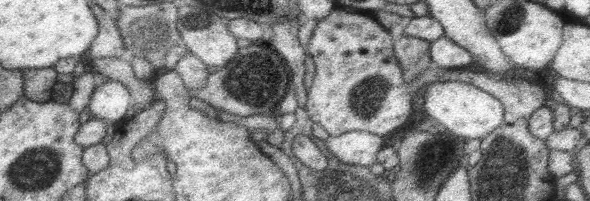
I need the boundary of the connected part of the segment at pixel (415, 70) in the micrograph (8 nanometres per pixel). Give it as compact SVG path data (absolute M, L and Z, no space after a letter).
M401 35L393 41L395 61L405 81L415 81L423 71L427 71L427 67L431 67L429 45L429 41L409 35Z

